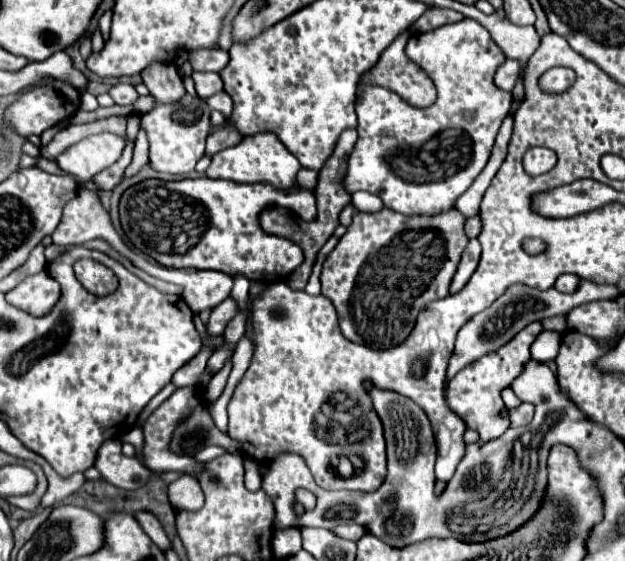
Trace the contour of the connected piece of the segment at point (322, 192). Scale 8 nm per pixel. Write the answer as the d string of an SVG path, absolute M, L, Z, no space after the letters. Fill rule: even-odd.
M347 129L343 131L343 135L339 137L339 143L335 143L335 151L331 153L331 157L327 159L327 163L321 167L319 171L319 183L317 183L317 189L315 189L315 195L317 195L317 219L313 221L303 221L299 227L283 227L283 209L281 207L267 207L261 215L259 215L259 223L261 227L265 227L267 233L273 233L273 235L279 235L279 237L285 237L285 239L291 239L293 243L297 243L301 249L303 249L303 255L305 255L305 261L285 279L285 283L291 287L291 289L305 289L307 285L307 279L311 275L311 267L317 259L317 253L319 249L327 243L327 239L333 235L333 231L337 229L339 225L339 213L345 205L351 203L351 195L345 193L343 185L341 185L341 179L343 179L343 173L347 171L347 159L349 159L349 153L353 151L353 145L357 141L357 129Z

